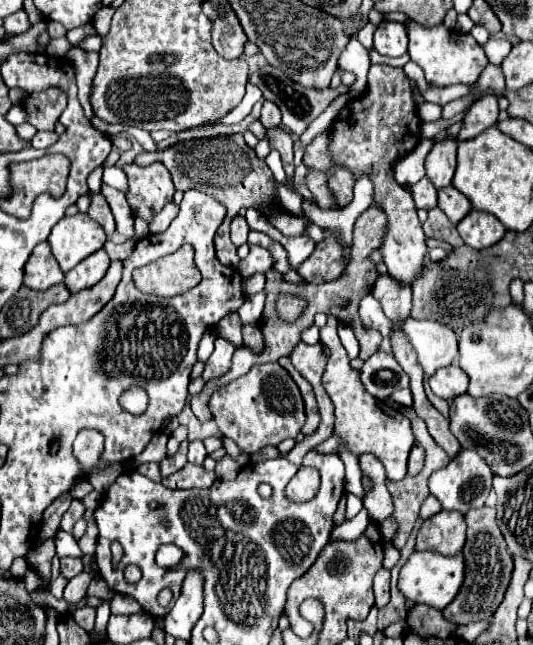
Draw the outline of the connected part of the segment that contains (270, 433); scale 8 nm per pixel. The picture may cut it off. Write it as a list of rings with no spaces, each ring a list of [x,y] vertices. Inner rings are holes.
[[[278,363],[256,365],[244,377],[214,391],[210,397],[210,411],[222,435],[234,439],[246,455],[254,455],[266,445],[278,445],[290,437],[294,439],[306,419],[302,395],[288,371]]]

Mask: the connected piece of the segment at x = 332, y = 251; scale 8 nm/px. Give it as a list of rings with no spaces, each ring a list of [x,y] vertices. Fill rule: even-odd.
[[[324,229],[324,239],[316,243],[314,253],[304,261],[296,273],[306,281],[306,283],[324,283],[324,281],[334,281],[340,279],[346,271],[346,261],[344,261],[344,245],[338,239],[338,233],[332,229]]]

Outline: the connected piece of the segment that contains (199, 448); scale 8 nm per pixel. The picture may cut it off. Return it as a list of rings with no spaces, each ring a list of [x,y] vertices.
[[[192,441],[192,443],[190,443],[190,451],[188,451],[188,461],[190,461],[190,463],[196,463],[196,465],[202,465],[204,457],[206,457],[204,443],[202,443],[202,441]]]

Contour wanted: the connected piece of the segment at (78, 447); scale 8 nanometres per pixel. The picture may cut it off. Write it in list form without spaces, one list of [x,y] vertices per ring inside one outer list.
[[[94,429],[80,431],[74,441],[74,455],[84,469],[90,469],[92,465],[96,465],[102,449],[104,449],[104,437]]]

